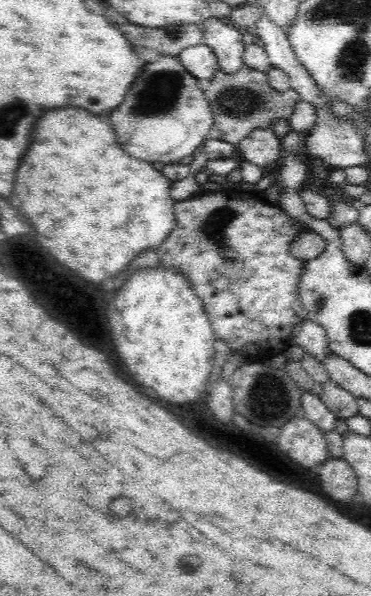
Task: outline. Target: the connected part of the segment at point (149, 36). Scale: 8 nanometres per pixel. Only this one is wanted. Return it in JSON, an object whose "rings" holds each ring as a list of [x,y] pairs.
{"rings":[[[125,21],[125,25],[119,25],[119,31],[127,37],[131,45],[155,49],[167,56],[178,56],[186,47],[199,45],[205,41],[201,22],[153,29]]]}

